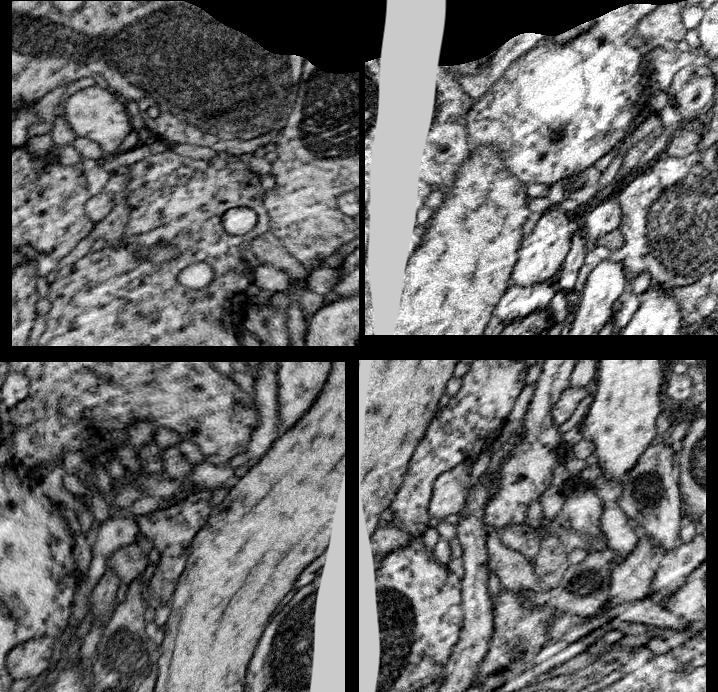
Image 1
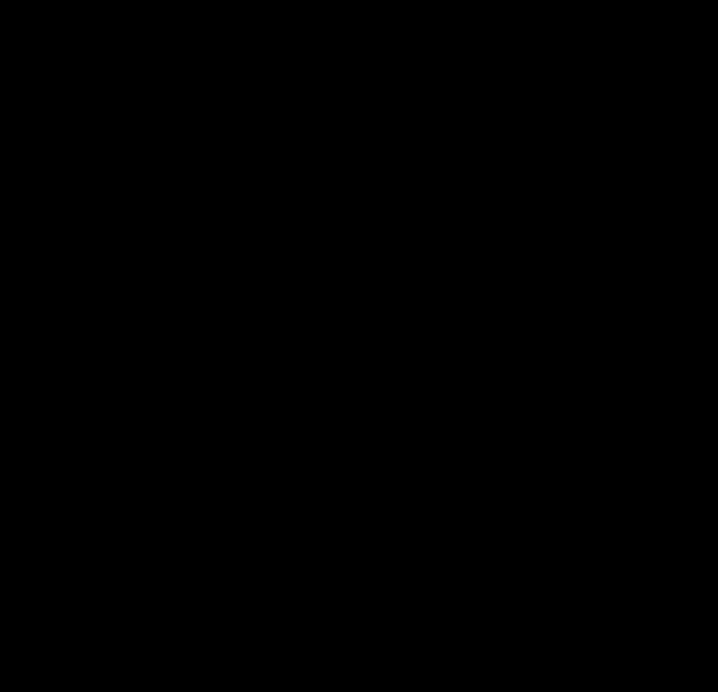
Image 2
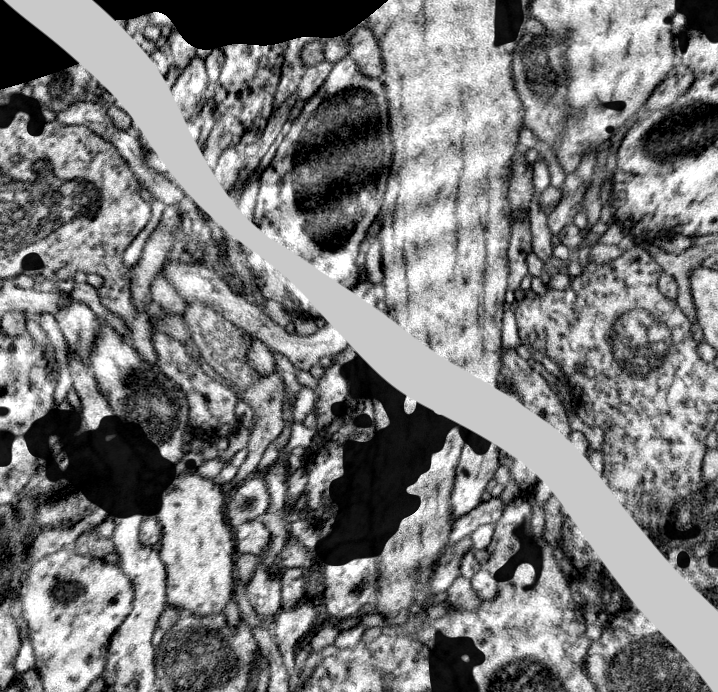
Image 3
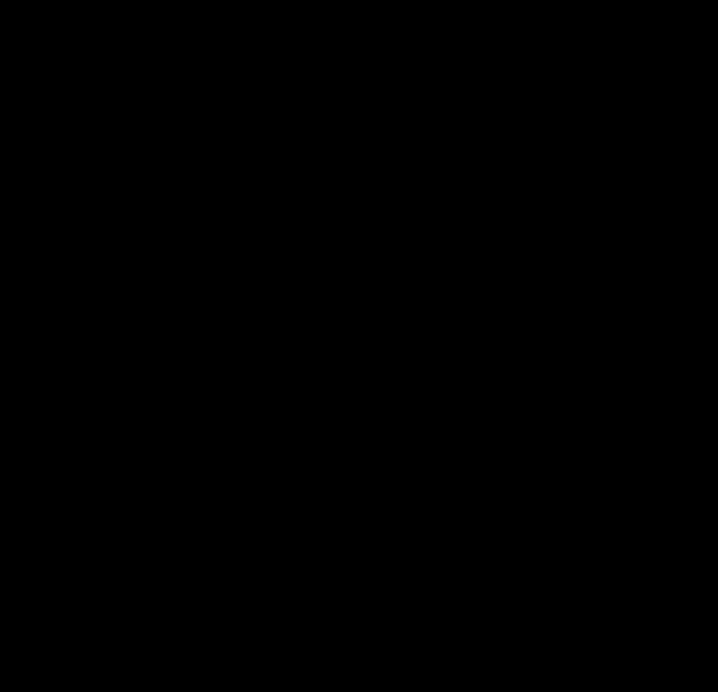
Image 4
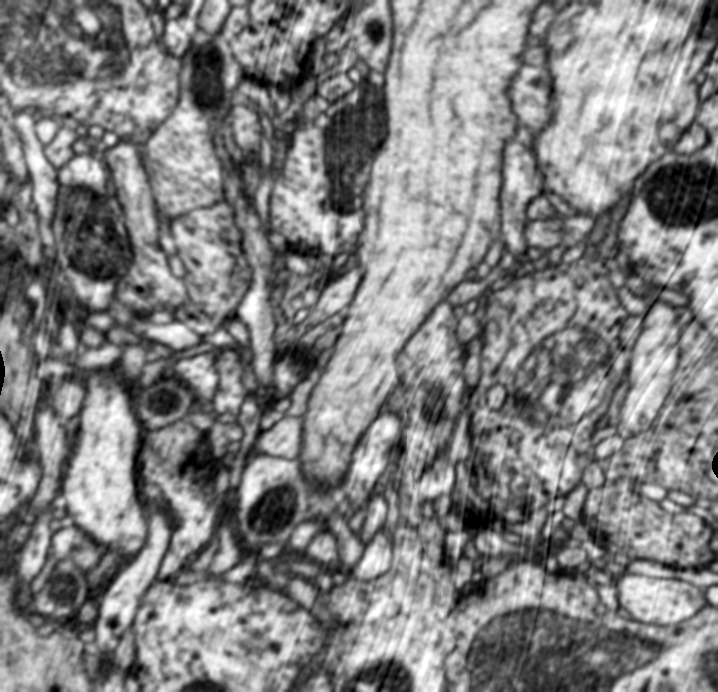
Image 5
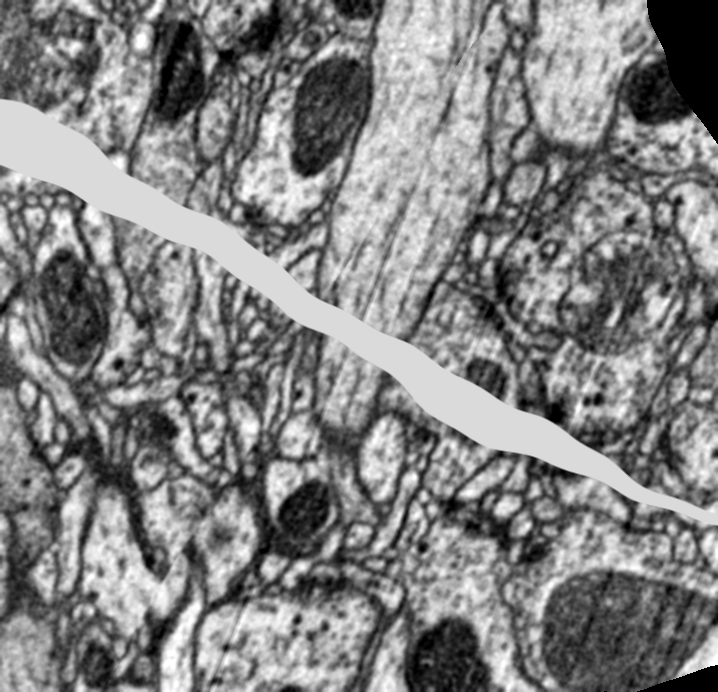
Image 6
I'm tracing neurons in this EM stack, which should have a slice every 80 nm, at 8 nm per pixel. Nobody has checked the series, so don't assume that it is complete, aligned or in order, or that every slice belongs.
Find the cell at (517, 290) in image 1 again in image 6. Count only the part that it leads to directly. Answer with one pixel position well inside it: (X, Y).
(298, 438)

